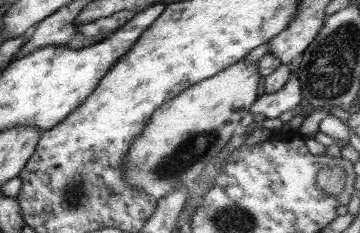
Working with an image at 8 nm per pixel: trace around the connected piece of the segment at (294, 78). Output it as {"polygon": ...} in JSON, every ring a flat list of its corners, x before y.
{"polygon":[[291,73,286,86,276,91,276,94,258,97,249,112,253,116,262,114,266,119,275,119,280,118,282,113,294,110,298,105,304,105,302,87,297,74]]}

